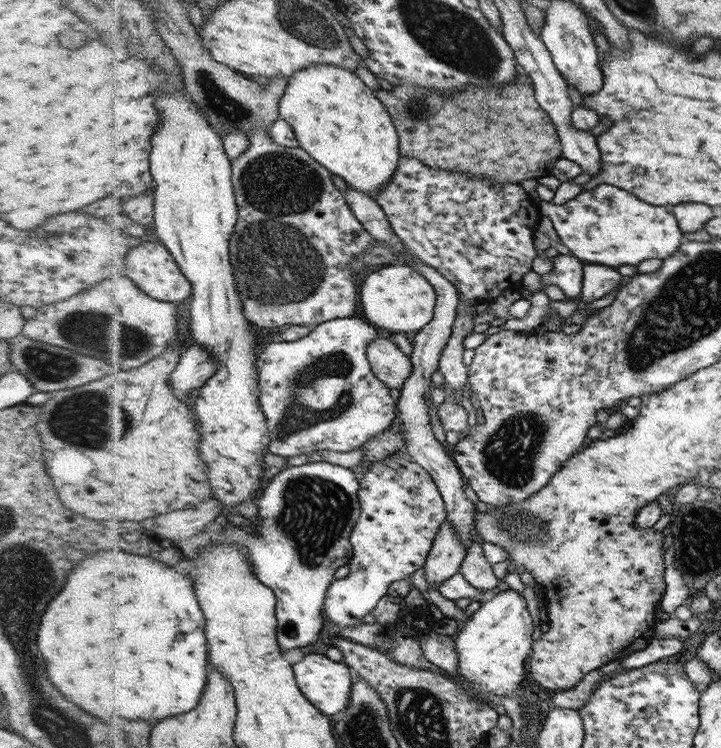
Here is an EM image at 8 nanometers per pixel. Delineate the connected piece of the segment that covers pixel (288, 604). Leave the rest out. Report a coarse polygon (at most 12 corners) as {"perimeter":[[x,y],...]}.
{"perimeter":[[326,461],[278,473],[262,537],[232,525],[176,544],[185,565],[248,547],[277,592],[283,650],[326,629],[352,564],[360,475]]}

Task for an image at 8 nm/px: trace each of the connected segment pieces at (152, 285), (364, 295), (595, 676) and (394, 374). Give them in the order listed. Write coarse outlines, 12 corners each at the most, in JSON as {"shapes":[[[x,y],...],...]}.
{"shapes":[[[166,244],[130,252],[126,274],[158,300],[180,303],[193,284]],[[406,263],[368,273],[365,320],[384,333],[420,331],[436,289]],[[599,669],[551,693],[555,708],[578,710],[608,678]],[[375,338],[366,349],[372,372],[400,390],[412,372],[394,341]]]}

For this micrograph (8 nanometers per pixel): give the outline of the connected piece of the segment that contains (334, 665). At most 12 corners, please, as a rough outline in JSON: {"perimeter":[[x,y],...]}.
{"perimeter":[[310,653],[295,664],[301,689],[340,716],[355,683],[344,660]]}

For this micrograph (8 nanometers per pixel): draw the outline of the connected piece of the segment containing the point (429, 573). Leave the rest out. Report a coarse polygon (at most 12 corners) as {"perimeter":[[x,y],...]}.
{"perimeter":[[446,518],[423,565],[432,591],[459,572],[467,550]]}

